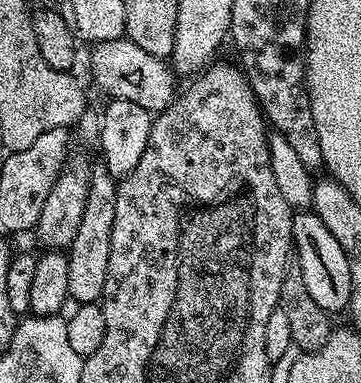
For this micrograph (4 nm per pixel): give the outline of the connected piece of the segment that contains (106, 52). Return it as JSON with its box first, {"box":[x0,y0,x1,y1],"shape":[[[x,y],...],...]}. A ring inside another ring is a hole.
{"box":[90,37,176,113],"shape":[[[127,37],[103,39],[93,44],[90,51],[90,75],[94,83],[110,99],[136,101],[151,113],[163,111],[176,98],[174,91],[175,72],[165,58],[158,58],[140,49]]]}

